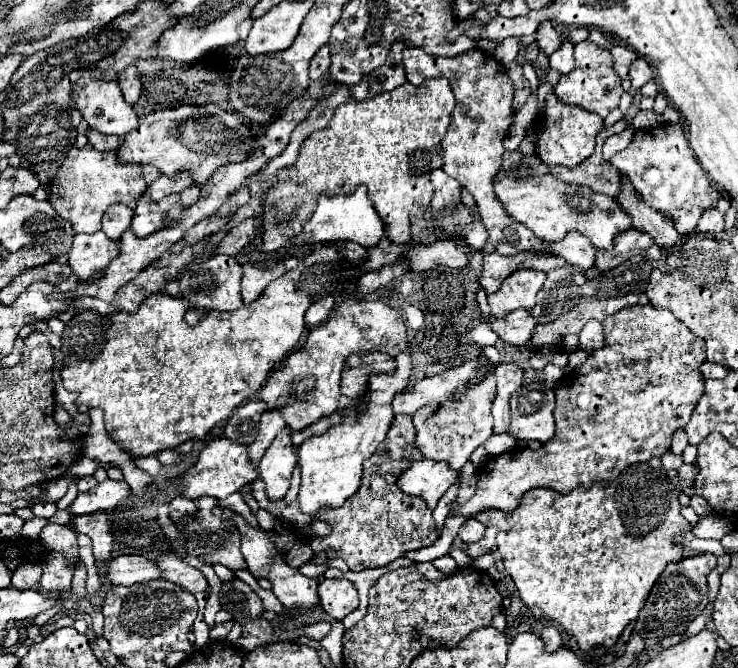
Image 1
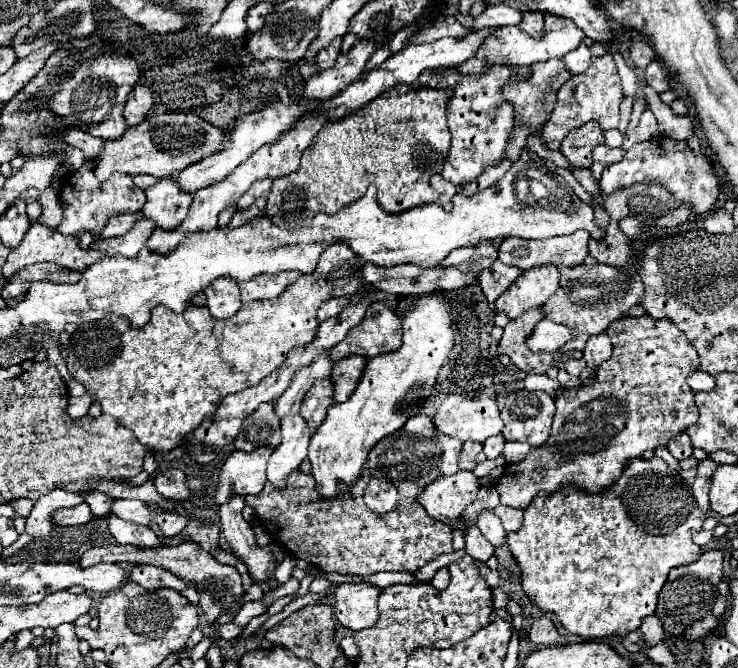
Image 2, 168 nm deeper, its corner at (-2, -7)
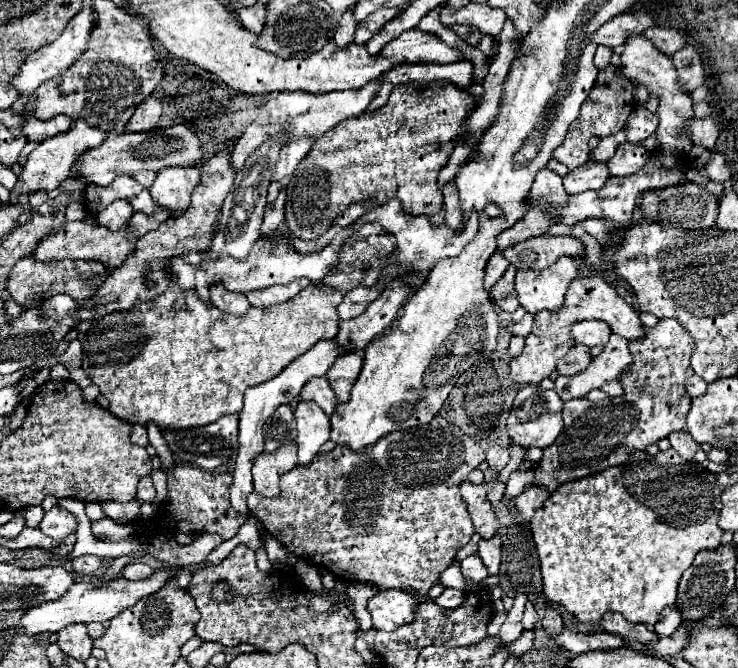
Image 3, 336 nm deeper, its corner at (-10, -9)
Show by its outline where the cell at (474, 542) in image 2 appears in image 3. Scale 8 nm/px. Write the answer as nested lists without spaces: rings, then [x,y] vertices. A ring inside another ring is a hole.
[[[494,536],[490,540],[480,540],[478,542],[478,556],[486,564],[490,574],[498,574],[500,566],[500,536]]]

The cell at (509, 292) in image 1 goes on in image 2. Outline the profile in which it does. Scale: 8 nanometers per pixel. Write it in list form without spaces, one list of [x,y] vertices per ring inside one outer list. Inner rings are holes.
[[[538,266],[536,270],[524,270],[520,278],[498,298],[496,310],[506,312],[510,320],[522,316],[530,308],[542,306],[558,288],[558,268]]]

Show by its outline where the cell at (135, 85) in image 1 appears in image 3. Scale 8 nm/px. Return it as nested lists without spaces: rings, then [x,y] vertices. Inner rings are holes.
[[[148,96],[140,106],[136,106],[130,124],[126,124],[128,132],[146,132],[158,126],[162,114],[162,102],[156,96]]]

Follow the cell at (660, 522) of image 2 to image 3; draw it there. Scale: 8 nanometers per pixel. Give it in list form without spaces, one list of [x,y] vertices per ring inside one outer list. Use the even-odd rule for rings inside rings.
[[[670,448],[666,452],[658,452],[656,456],[650,456],[646,452],[634,452],[632,460],[628,460],[628,464],[624,464],[624,466],[632,466],[632,468],[608,468],[604,472],[560,484],[548,496],[548,500],[544,502],[544,508],[540,512],[536,512],[536,516],[530,522],[532,538],[534,538],[534,544],[536,544],[538,558],[540,558],[544,596],[550,602],[560,604],[566,610],[570,610],[578,622],[584,622],[584,624],[590,624],[590,626],[600,624],[602,616],[606,612],[620,612],[628,622],[634,622],[634,624],[656,624],[658,614],[666,606],[672,606],[676,602],[676,588],[678,588],[680,576],[694,562],[694,556],[702,550],[714,550],[714,548],[720,546],[722,530],[716,524],[716,512],[720,510],[720,492],[722,490],[716,486],[714,474],[706,472],[694,460],[682,460],[674,448]]]

